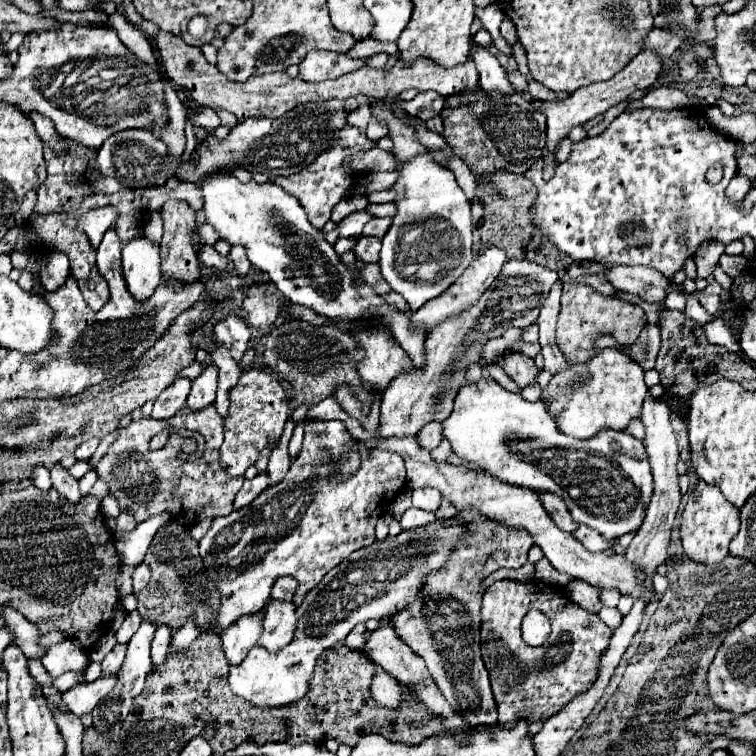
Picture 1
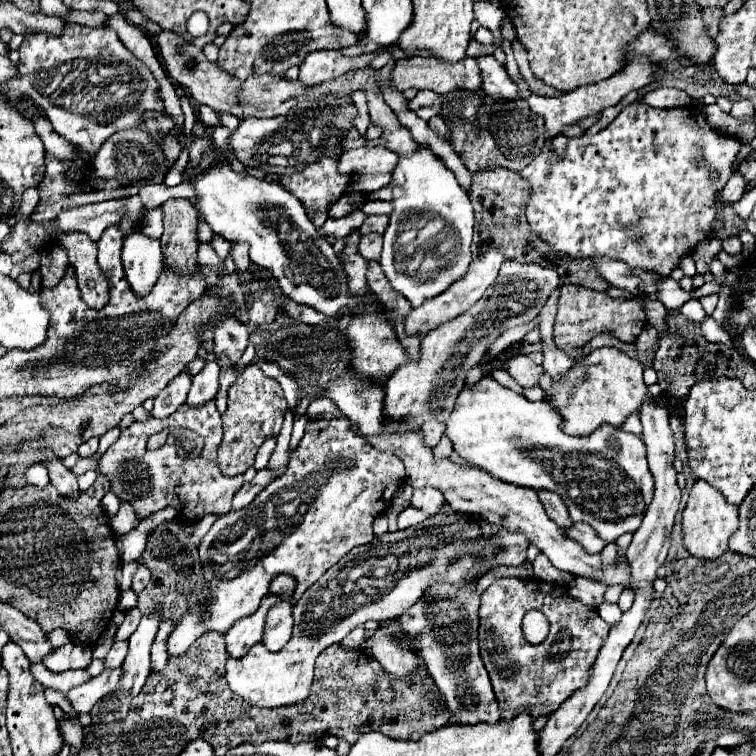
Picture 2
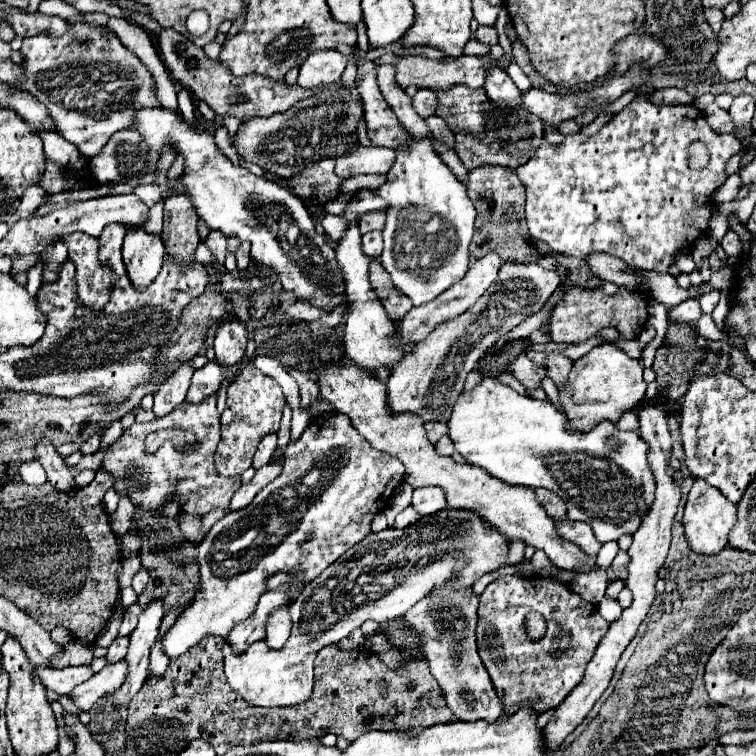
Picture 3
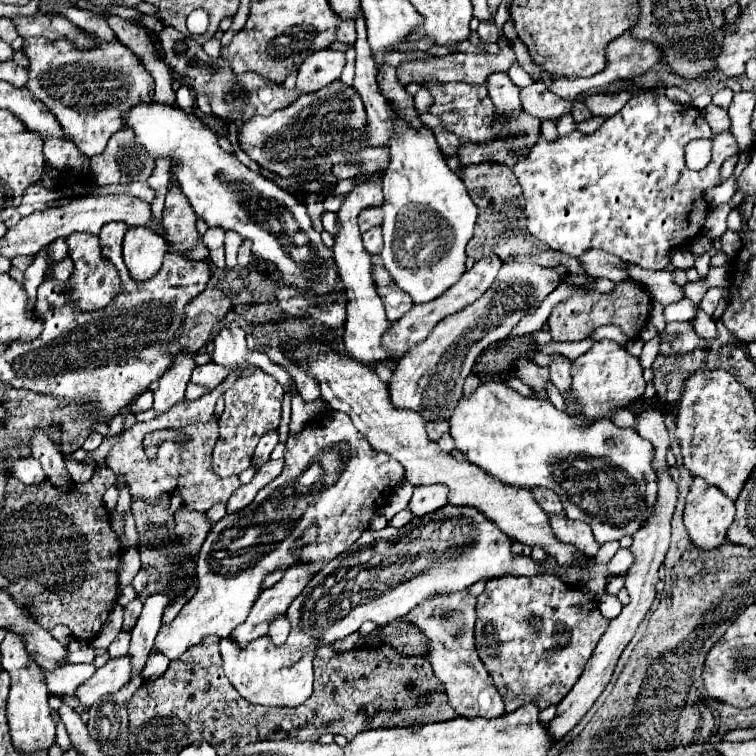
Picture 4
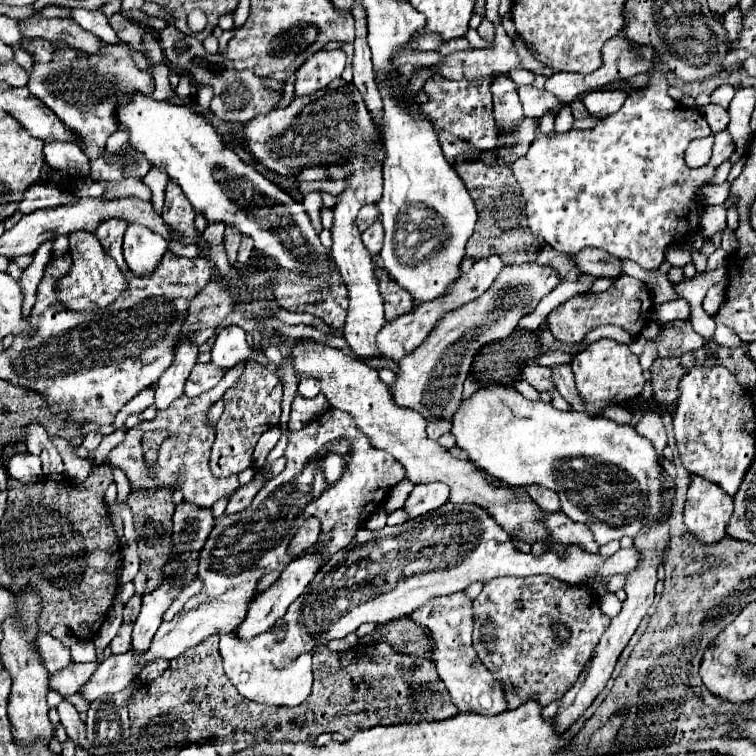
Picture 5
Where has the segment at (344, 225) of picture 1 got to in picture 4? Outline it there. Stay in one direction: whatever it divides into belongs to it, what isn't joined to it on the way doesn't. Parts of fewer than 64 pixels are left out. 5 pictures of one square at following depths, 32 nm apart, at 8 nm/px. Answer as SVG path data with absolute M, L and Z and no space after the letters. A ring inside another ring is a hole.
M324 212L322 214L322 224L324 224L324 230L330 232L332 238L336 238L336 234L338 234L338 218L336 218L336 214Z

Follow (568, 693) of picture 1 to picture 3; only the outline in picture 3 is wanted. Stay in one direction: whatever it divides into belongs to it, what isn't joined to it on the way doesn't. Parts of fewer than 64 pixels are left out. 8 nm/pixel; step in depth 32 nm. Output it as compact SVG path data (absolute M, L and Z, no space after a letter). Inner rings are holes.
M502 576L496 582L488 584L488 588L480 594L480 606L478 606L478 652L480 658L492 678L494 690L500 696L500 702L504 706L504 716L512 716L524 706L530 706L536 714L542 714L546 710L558 708L564 698L582 682L588 662L592 660L600 640L608 632L608 622L598 614L598 608L584 602L578 594L572 594L568 586L556 582L556 580L544 580L544 578L522 578L522 576ZM530 612L542 612L542 616L548 622L548 632L540 642L532 642L524 628L524 616Z

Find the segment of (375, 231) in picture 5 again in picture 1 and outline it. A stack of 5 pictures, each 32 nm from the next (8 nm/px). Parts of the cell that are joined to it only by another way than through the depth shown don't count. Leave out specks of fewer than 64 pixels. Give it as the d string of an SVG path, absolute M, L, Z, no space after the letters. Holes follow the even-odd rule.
M360 236L358 238L358 244L354 246L354 254L356 254L356 258L360 260L360 262L364 262L364 264L370 264L370 262L378 262L378 252L380 252L380 240L376 240L376 238L364 238L364 236Z

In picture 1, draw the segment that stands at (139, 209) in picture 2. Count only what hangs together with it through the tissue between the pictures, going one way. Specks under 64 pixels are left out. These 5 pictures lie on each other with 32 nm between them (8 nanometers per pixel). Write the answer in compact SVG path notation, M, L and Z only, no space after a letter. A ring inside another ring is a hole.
M106 206L106 208L92 208L84 214L70 214L64 218L64 224L80 226L88 234L92 248L98 250L104 232L110 228L114 220L116 220L116 210L112 206Z

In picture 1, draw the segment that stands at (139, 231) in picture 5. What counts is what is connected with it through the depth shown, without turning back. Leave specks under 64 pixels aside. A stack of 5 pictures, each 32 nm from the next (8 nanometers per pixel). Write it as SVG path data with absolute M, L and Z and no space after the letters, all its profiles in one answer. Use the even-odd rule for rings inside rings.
M132 240L122 248L122 274L130 296L146 302L160 284L160 252L150 240Z

